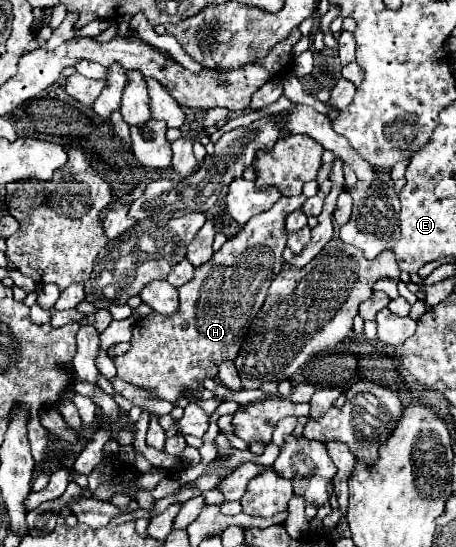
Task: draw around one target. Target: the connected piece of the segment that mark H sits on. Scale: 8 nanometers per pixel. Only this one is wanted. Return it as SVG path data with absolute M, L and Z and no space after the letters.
M303 195L281 197L275 207L251 217L239 235L227 239L211 261L197 267L195 277L177 289L179 311L175 315L153 313L139 319L133 327L131 349L115 357L117 375L171 403L181 397L193 397L193 391L203 391L201 383L219 373L217 365L239 355L249 325L265 303L271 281L283 267L285 219L303 203Z

